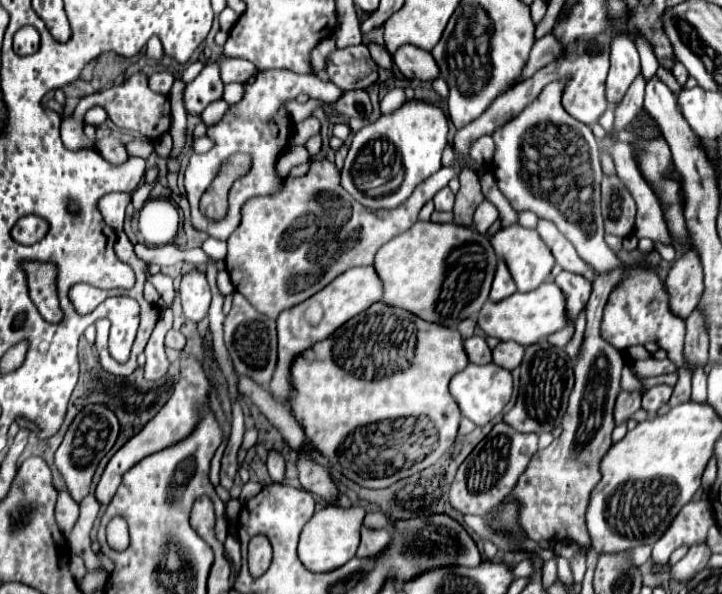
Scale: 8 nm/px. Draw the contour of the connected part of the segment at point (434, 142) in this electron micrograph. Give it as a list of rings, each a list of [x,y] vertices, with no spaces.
[[[411,100],[397,112],[383,114],[377,122],[361,128],[351,142],[341,168],[343,188],[369,210],[391,210],[401,206],[419,182],[425,182],[441,168],[441,154],[447,146],[449,122],[431,104]]]

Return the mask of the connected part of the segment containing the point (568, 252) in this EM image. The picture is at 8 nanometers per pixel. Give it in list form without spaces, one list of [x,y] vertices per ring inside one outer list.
[[[539,220],[537,224],[537,232],[539,236],[543,238],[543,242],[549,246],[551,254],[555,256],[557,264],[567,270],[567,272],[575,272],[575,274],[581,274],[585,276],[587,280],[595,280],[595,270],[591,270],[591,266],[587,266],[587,262],[581,262],[579,254],[575,252],[573,244],[563,236],[559,234],[559,230],[555,228],[553,222],[547,222],[547,220]]]

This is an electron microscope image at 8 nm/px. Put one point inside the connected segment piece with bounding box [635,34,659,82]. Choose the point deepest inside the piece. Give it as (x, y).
(649, 64)

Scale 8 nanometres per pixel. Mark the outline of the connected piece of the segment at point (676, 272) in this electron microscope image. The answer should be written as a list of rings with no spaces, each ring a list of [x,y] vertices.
[[[687,250],[677,258],[665,280],[669,292],[671,310],[681,318],[687,318],[701,300],[703,294],[703,266],[697,250]]]

